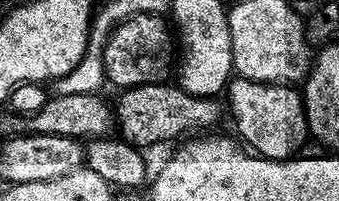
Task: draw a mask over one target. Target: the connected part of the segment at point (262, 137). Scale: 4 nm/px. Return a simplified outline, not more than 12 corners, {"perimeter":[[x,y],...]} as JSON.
{"perimeter":[[234,77],[240,139],[260,157],[292,157],[308,139],[302,93]]}

